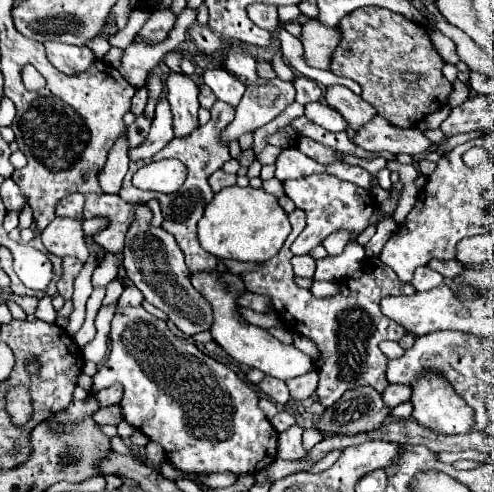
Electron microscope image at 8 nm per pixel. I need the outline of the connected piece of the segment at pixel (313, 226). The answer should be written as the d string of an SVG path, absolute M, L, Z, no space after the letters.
M312 174L298 180L286 180L284 192L296 204L296 208L306 212L306 228L292 244L294 254L308 254L314 246L322 244L328 234L336 230L350 230L354 234L360 234L368 226L368 220L376 209L376 202L368 190L330 174Z

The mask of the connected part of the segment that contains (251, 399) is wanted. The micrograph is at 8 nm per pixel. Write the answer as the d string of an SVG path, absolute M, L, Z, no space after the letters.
M142 306L116 308L110 330L110 354L94 374L94 386L90 392L120 382L124 386L124 398L120 402L124 420L136 430L144 432L150 440L162 444L166 460L186 474L210 474L210 472L234 472L234 474L258 474L276 460L278 432L258 408L258 392L244 380L240 380L228 366L202 354L194 344L184 338L176 338L164 320L152 316Z

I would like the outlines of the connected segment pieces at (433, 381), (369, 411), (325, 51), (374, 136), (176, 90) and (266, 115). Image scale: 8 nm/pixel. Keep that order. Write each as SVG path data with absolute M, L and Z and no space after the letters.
M426 370L414 380L410 404L412 404L410 416L418 424L422 424L434 432L440 432L440 434L466 434L466 432L470 432L470 424L474 422L472 408L458 396L458 392L452 388L452 384L440 372L434 372L434 370Z
M356 386L344 392L334 406L324 410L318 430L326 434L372 432L382 426L390 410L392 408L382 400L382 394L372 386Z
M308 20L302 26L302 44L308 66L330 70L330 58L340 44L340 36L338 28L326 28L320 20Z
M377 114L364 128L360 128L351 141L364 150L384 150L390 154L424 154L432 148L432 142L418 128L400 130L388 124Z
M170 72L168 78L168 102L170 102L170 110L174 116L172 128L174 128L174 136L182 138L182 136L190 136L190 132L194 132L198 128L198 86L196 82L192 82L190 76L186 74L174 74Z
M274 78L262 80L258 84L248 84L246 92L236 106L236 118L226 126L222 138L226 142L236 140L244 132L254 132L260 126L274 120L288 104L294 102L294 84Z

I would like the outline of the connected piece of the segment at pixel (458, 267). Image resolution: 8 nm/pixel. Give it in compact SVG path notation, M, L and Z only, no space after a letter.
M430 260L428 266L432 270L436 270L436 272L440 272L446 280L456 278L464 270L464 266L460 262L456 262L456 260Z

